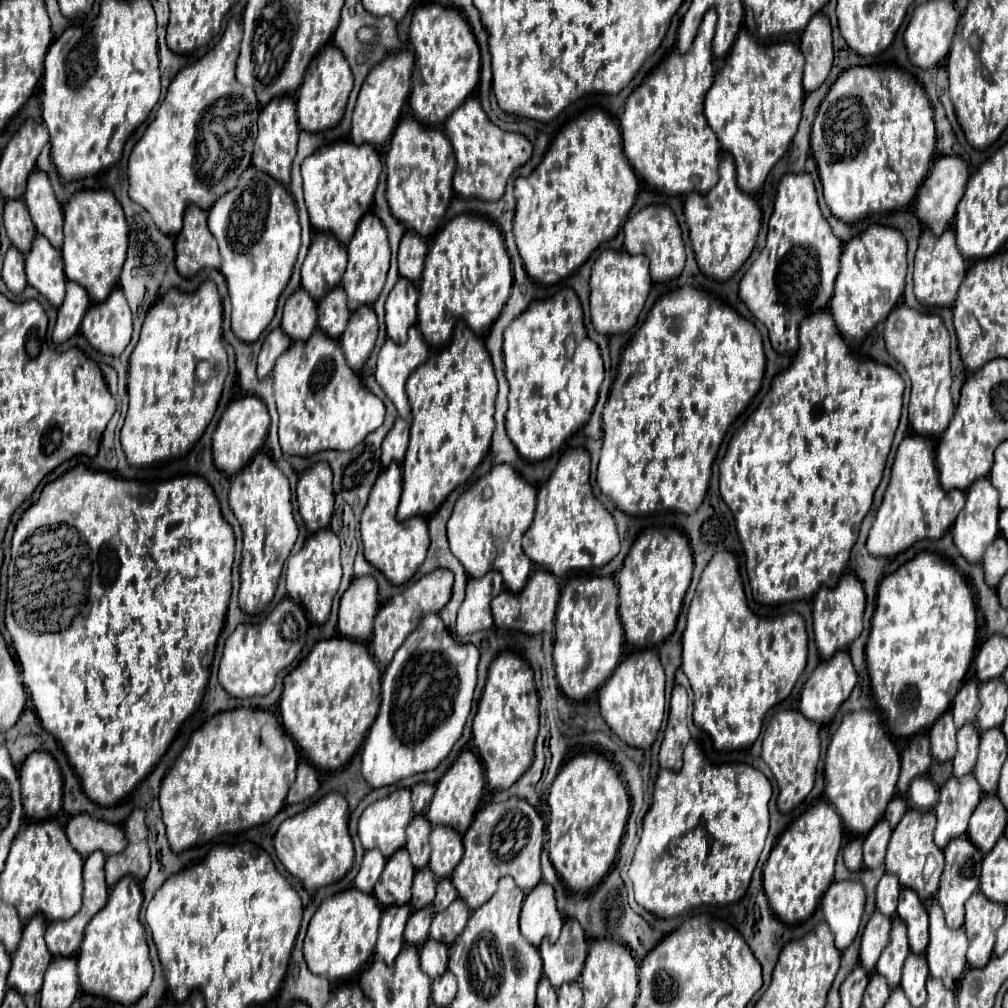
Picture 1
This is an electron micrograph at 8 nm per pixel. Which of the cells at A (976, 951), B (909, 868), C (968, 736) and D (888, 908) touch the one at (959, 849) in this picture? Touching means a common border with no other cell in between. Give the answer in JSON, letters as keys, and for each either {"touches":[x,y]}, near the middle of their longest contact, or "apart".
{"A":{"touches":[965,905]},"B":{"touches":[941,873]},"C":"apart","D":"apart"}

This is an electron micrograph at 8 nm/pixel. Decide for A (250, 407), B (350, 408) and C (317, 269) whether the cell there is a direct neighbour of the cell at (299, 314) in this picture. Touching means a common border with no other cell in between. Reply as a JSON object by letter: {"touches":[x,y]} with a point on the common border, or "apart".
{"A":"apart","B":{"touches":[308,336]},"C":{"touches":[309,293]}}

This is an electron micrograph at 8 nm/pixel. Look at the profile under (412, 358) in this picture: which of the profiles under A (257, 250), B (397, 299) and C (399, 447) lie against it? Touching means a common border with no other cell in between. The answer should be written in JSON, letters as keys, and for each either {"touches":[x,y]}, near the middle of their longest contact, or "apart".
{"A":"apart","B":{"touches":[405,339]},"C":{"touches":[404,418]}}

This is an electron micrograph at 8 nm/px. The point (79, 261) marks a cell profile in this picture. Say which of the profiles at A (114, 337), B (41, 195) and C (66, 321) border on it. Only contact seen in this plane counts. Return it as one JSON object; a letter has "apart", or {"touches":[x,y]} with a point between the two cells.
{"A":{"touches":[107,295]},"B":{"touches":[62,227]},"C":{"touches":[82,287]}}

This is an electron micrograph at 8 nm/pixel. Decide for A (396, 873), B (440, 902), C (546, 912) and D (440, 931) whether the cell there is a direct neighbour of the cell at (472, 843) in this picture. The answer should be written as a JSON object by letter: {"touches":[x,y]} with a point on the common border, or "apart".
{"A":"apart","B":{"touches":[454,886]},"C":{"touches":[533,887]},"D":{"touches":[465,903]}}

